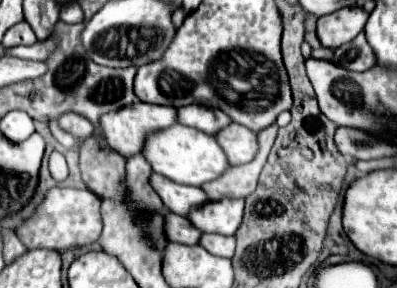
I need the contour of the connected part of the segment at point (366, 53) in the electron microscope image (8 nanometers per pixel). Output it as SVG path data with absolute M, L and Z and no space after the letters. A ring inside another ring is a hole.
M360 32L352 42L334 50L332 62L352 72L364 72L376 64L376 58L370 44L364 38L364 32Z

